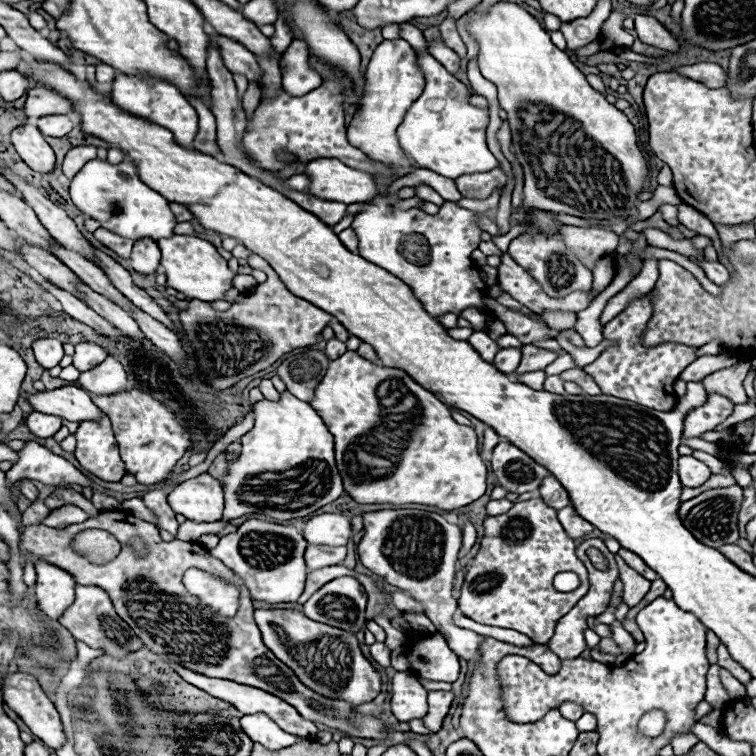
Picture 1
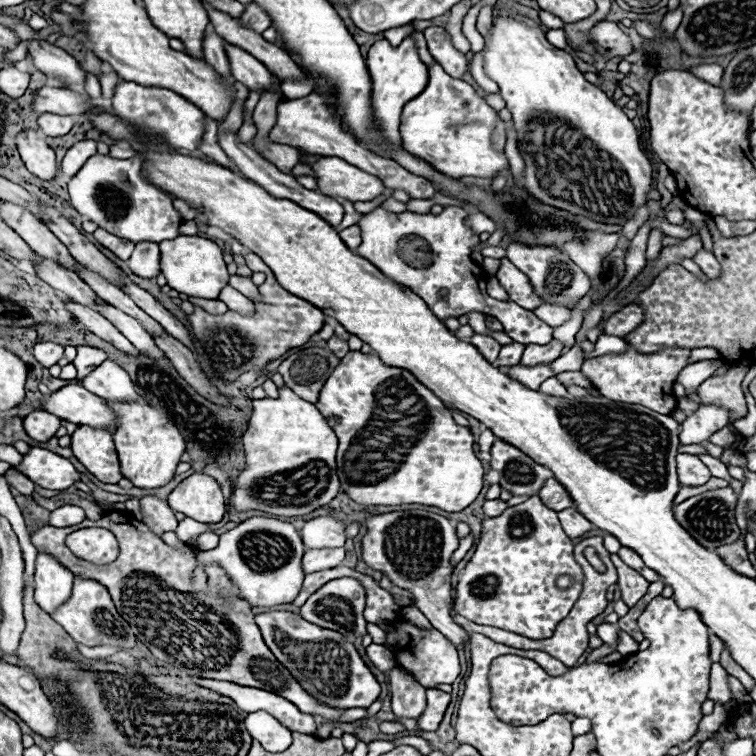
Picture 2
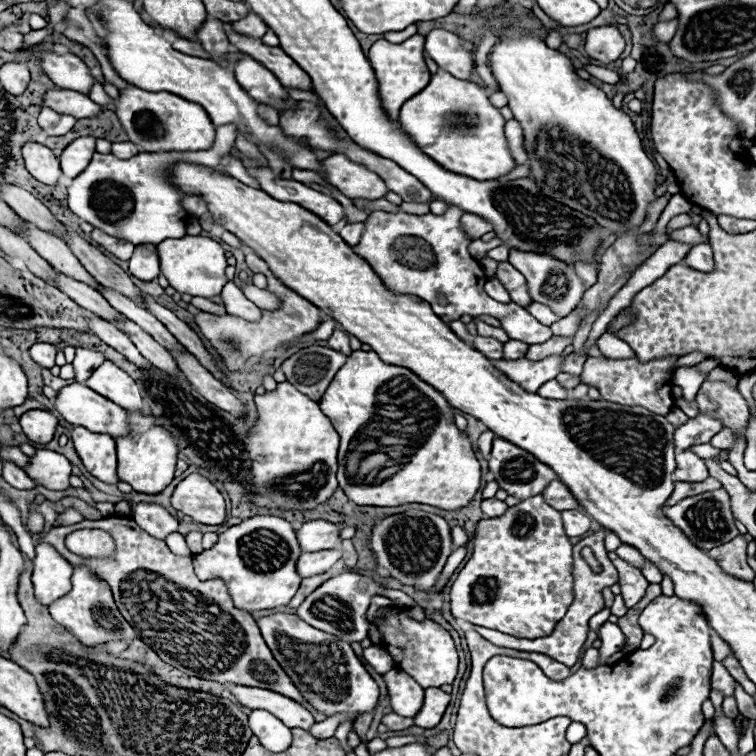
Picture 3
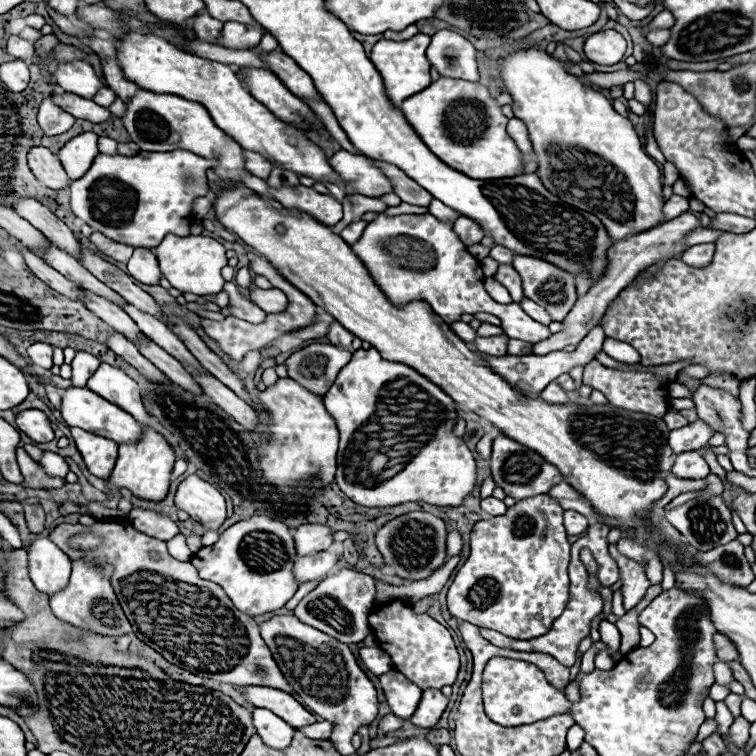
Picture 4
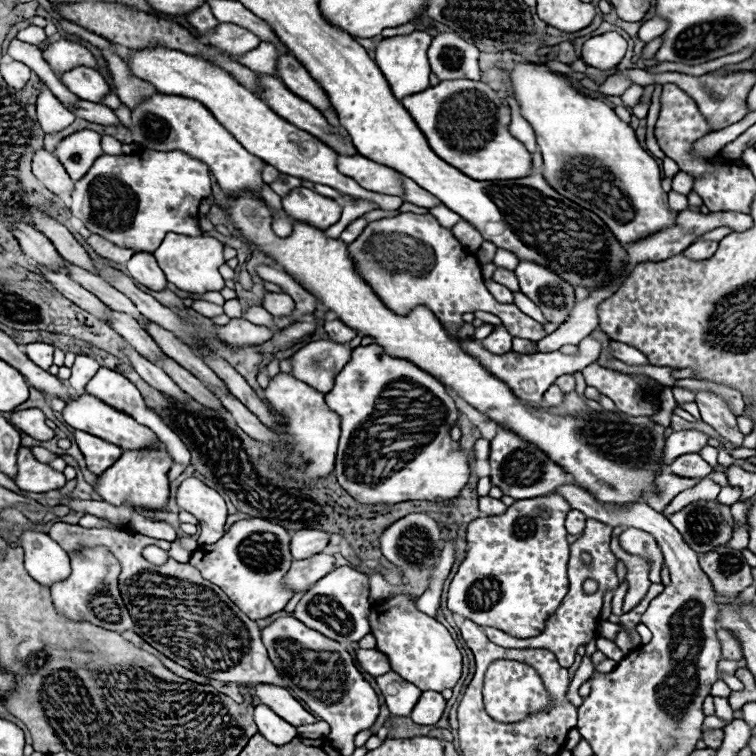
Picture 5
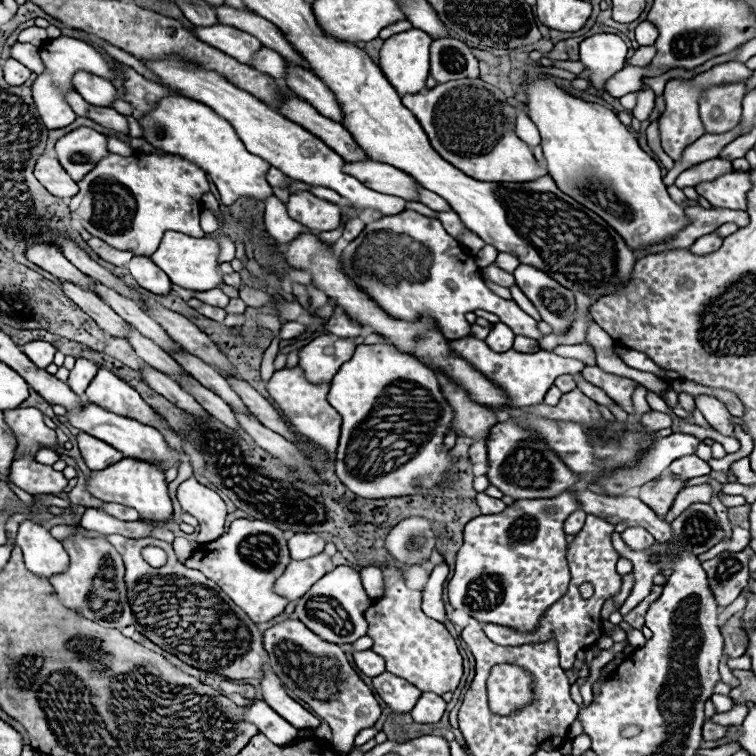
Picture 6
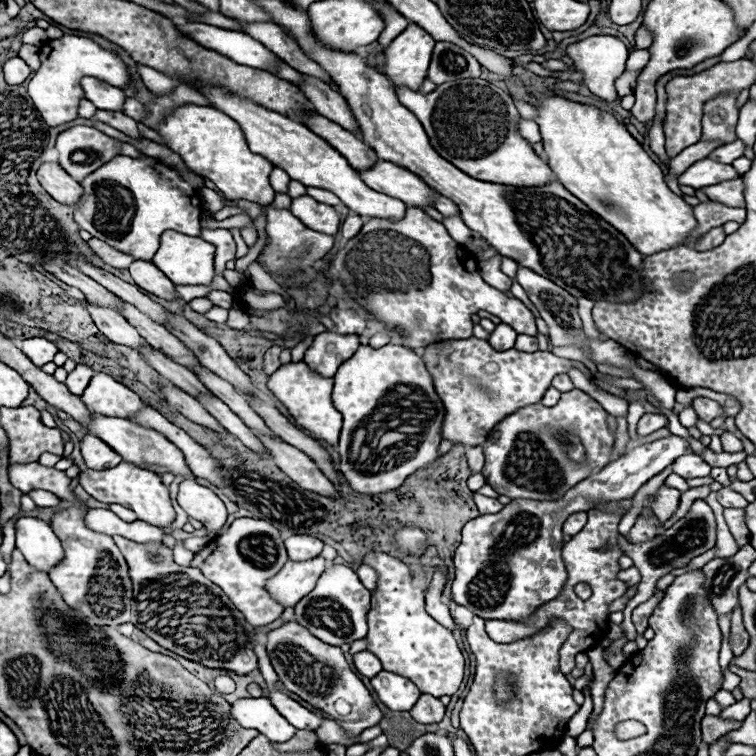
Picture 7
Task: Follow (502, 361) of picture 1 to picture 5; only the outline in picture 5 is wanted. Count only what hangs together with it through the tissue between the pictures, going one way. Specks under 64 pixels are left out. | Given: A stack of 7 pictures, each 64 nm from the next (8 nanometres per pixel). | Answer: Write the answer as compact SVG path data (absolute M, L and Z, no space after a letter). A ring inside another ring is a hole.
M514 338L512 340L512 350L518 352L518 354L530 354L530 352L536 352L536 342L528 342L528 340L522 340L522 338Z

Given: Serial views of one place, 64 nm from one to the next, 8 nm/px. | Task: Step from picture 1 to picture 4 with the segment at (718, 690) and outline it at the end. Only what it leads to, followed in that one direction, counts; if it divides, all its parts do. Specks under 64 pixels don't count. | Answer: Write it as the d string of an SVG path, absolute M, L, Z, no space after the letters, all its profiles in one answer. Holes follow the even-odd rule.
M716 662L714 664L714 678L716 678L716 684L722 684L726 688L734 680L732 678L732 672L730 672L730 666L728 664L722 664L722 662Z

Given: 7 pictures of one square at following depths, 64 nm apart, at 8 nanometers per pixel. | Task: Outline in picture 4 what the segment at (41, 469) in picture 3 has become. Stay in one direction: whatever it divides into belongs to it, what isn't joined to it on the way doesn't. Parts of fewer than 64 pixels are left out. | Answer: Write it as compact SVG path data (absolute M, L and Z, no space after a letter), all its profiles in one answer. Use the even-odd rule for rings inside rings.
M44 452L42 458L38 460L38 464L44 468L46 474L50 474L54 478L62 478L64 480L66 474L68 474L68 464L66 464L64 456L60 456L56 452Z

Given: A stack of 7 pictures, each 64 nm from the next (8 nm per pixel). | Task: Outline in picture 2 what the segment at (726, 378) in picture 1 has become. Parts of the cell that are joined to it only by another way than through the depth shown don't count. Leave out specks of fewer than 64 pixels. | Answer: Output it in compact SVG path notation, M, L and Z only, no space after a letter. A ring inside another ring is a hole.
M732 366L722 376L710 376L698 386L698 396L702 404L720 404L728 408L730 418L744 416L746 412L746 398L742 392L742 380L748 372L748 366Z

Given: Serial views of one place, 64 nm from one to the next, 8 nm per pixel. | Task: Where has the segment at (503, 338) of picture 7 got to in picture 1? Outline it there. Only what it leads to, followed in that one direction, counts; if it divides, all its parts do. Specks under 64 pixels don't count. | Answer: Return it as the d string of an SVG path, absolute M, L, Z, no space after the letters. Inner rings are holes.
M472 332L472 336L468 338L468 344L472 344L472 348L474 348L486 362L490 362L490 360L496 356L496 352L498 352L498 344L492 342L486 332Z

